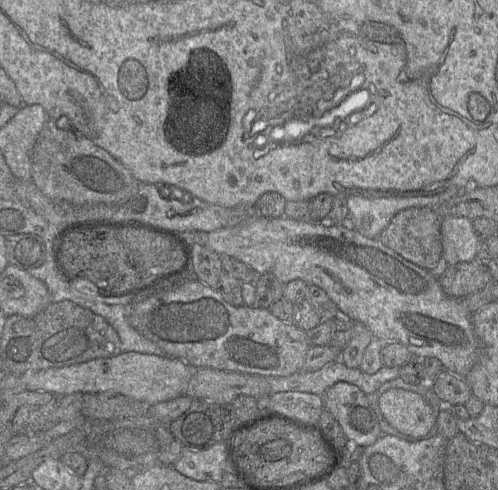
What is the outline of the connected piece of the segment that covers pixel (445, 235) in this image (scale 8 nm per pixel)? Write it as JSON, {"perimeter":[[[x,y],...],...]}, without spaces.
{"perimeter":[[[446,216],[441,222],[442,257],[449,265],[473,262],[482,242],[477,238],[471,219]]]}

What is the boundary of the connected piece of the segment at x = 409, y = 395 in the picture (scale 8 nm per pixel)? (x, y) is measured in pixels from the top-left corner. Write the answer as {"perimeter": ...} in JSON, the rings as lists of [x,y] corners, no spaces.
{"perimeter":[[[393,388],[380,396],[380,409],[388,423],[410,437],[428,434],[436,423],[435,409],[418,393]]]}

